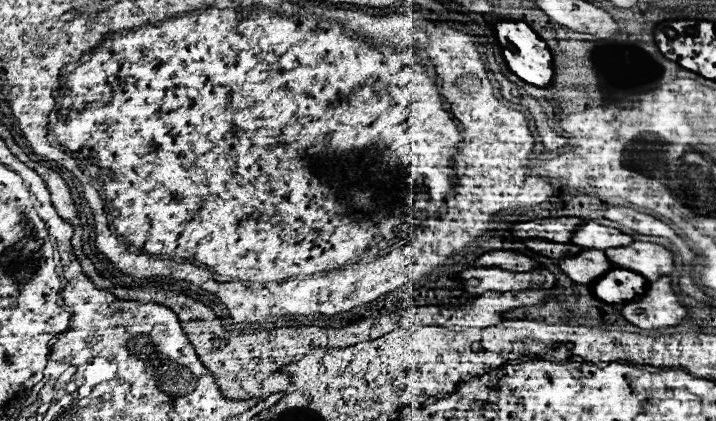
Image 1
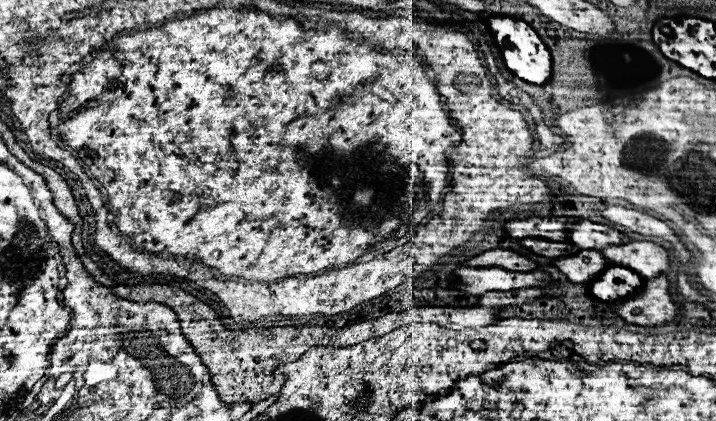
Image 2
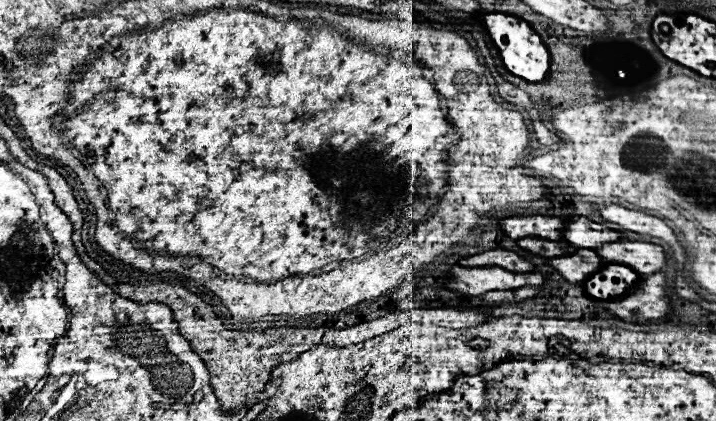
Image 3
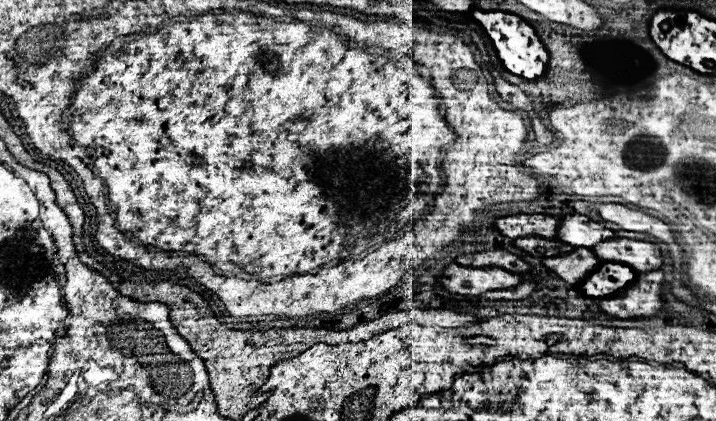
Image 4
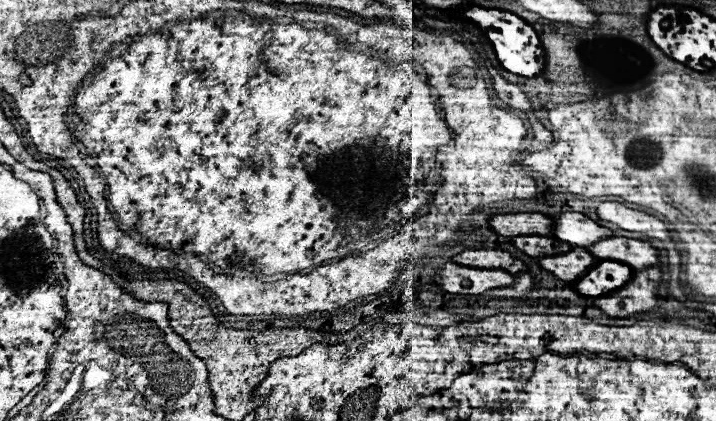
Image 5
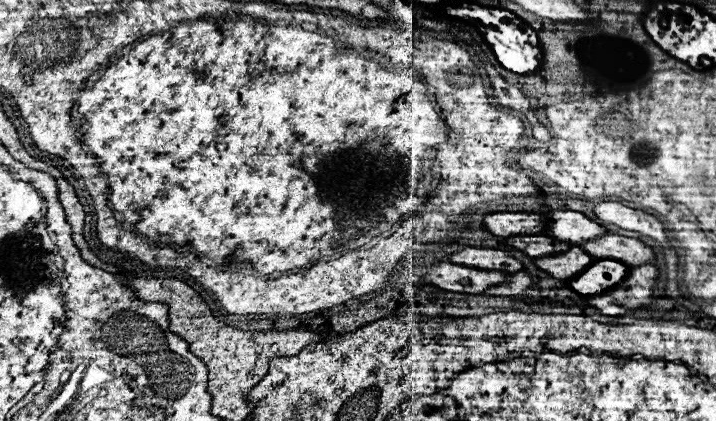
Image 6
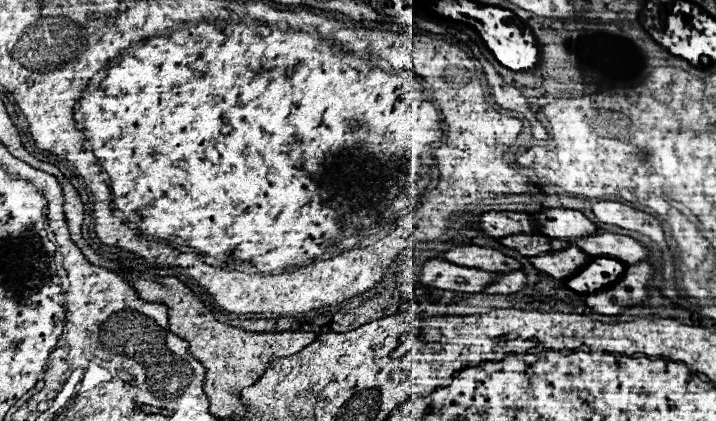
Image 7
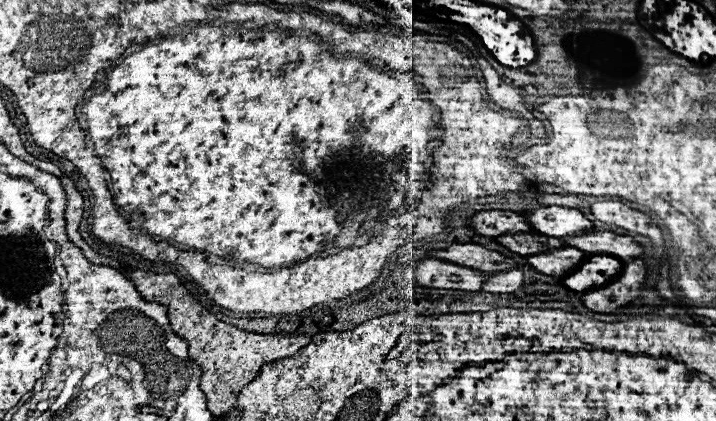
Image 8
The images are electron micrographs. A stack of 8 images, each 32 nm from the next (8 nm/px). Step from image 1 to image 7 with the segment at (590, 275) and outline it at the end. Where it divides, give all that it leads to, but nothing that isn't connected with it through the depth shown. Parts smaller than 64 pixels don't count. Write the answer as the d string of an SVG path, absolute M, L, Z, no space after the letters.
M570 246L564 252L552 252L550 256L536 256L530 262L540 272L546 272L552 278L558 278L558 280L566 280L572 274L576 274L582 266L586 266L588 260L590 260L590 256L586 256L586 252L582 252L576 246Z

